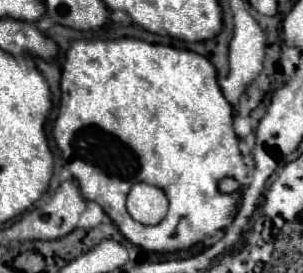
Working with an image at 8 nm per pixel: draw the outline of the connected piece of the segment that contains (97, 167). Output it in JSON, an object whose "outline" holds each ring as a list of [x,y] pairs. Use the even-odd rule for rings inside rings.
{"outline":[[[130,37],[116,39],[116,41],[110,41],[110,39],[92,39],[92,41],[78,39],[78,41],[74,41],[70,45],[70,49],[66,53],[66,63],[62,67],[62,83],[60,83],[60,89],[62,89],[60,111],[58,111],[58,119],[54,123],[54,129],[52,129],[54,141],[60,147],[64,161],[70,163],[70,171],[72,171],[74,179],[78,181],[82,195],[88,201],[98,203],[104,209],[104,213],[112,219],[112,223],[120,229],[120,233],[132,245],[142,247],[146,251],[158,251],[158,253],[180,251],[180,249],[192,247],[194,243],[200,243],[204,237],[216,235],[216,231],[220,231],[220,229],[224,229],[226,225],[232,223],[232,207],[238,205],[240,197],[236,193],[232,193],[232,195],[220,193],[218,191],[218,181],[222,177],[236,177],[238,181],[248,183],[248,171],[250,169],[248,169],[248,165],[242,159],[242,153],[240,153],[240,147],[238,147],[238,137],[234,133],[234,113],[232,113],[232,105],[224,99],[224,93],[220,91],[220,85],[218,85],[216,67],[206,57],[202,57],[198,53],[192,53],[192,51],[166,47],[166,45],[150,45],[146,41],[130,39]],[[134,183],[150,183],[150,185],[154,185],[154,187],[158,187],[158,189],[162,189],[166,193],[166,197],[170,201],[170,207],[168,207],[166,219],[162,219],[158,225],[148,227],[148,225],[142,225],[142,223],[134,221],[128,215],[128,211],[126,211],[126,195],[128,195],[128,191],[130,191],[130,187]]]}

